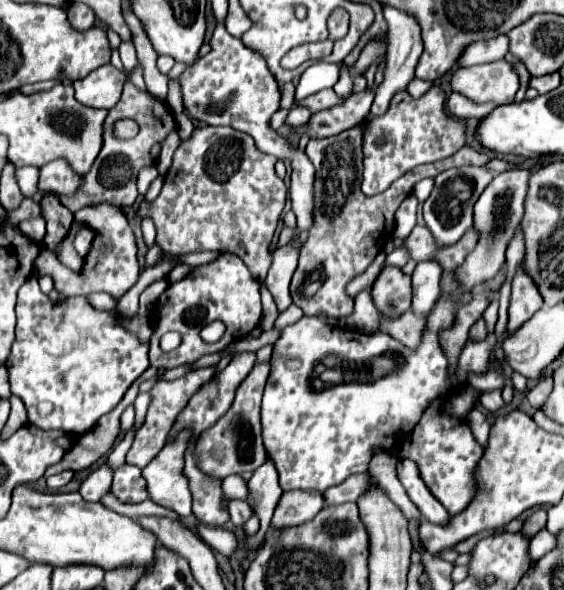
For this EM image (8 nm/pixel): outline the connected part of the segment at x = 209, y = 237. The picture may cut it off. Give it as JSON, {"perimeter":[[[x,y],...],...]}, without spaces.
{"perimeter":[[[195,127],[193,135],[177,147],[159,197],[153,203],[143,201],[139,217],[153,219],[157,227],[157,243],[163,251],[175,255],[193,251],[229,251],[245,261],[245,267],[253,273],[253,277],[263,281],[273,261],[269,243],[287,195],[285,183],[275,173],[275,161],[277,159],[273,155],[261,153],[247,133],[229,127]]]}

